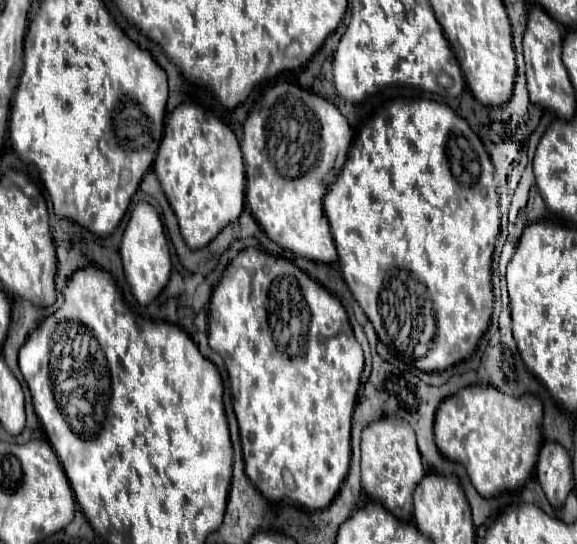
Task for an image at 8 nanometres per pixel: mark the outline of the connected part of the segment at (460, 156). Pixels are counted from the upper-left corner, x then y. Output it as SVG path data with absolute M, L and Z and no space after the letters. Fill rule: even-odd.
M401 100L401 102L387 104L381 112L377 112L377 116L373 120L369 120L361 128L349 154L351 154L351 158L347 158L339 178L329 186L329 190L325 194L323 208L325 208L325 216L329 220L329 226L331 226L335 244L337 244L341 272L343 272L343 278L345 278L351 294L363 308L365 316L371 320L381 342L387 344L393 352L399 352L407 364L413 364L425 372L435 372L435 370L445 370L449 366L469 358L471 352L477 348L477 342L483 336L483 332L491 320L491 312L493 312L491 256L495 250L495 240L499 236L499 206L497 206L495 170L493 170L491 158L485 152L479 136L469 128L469 124L463 118L459 118L445 104L431 102L431 100Z

